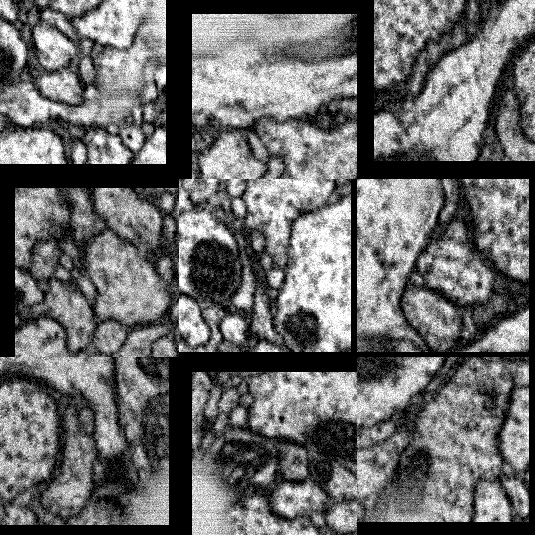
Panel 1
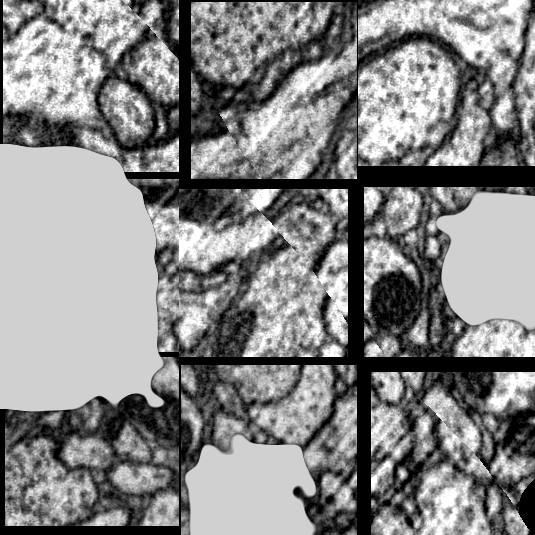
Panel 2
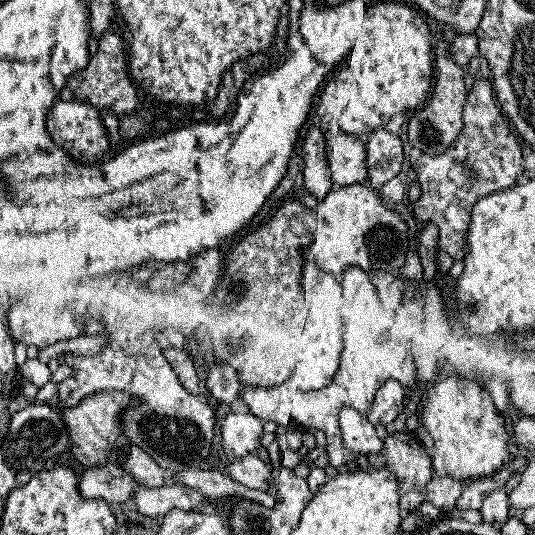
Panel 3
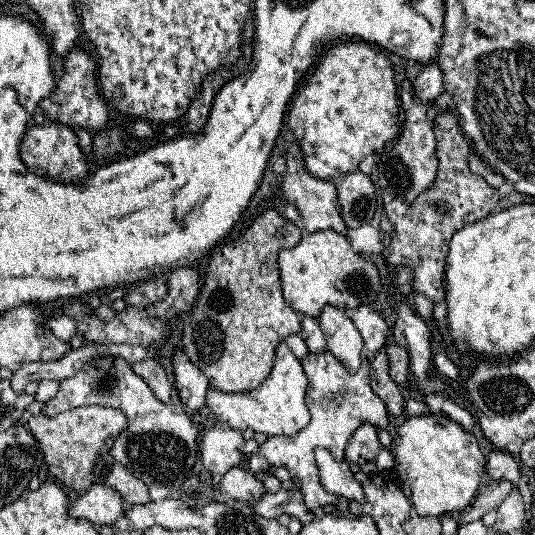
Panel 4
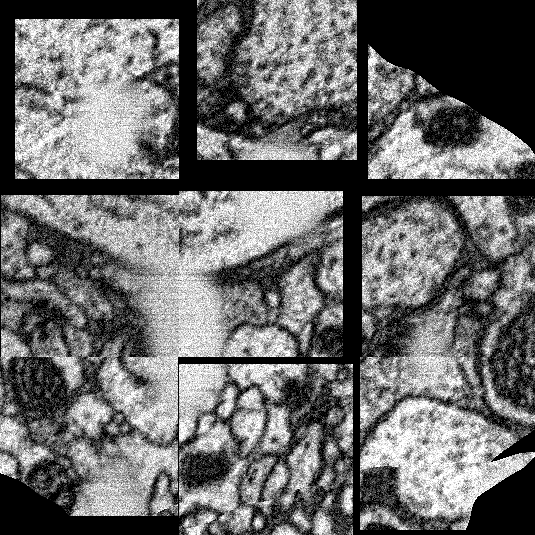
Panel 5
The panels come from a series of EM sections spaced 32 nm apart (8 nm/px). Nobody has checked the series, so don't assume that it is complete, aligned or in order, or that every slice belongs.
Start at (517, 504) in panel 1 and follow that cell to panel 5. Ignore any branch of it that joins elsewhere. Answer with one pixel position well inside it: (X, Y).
(227, 404)

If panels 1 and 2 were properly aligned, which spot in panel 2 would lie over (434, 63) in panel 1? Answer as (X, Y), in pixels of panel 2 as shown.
(286, 72)

